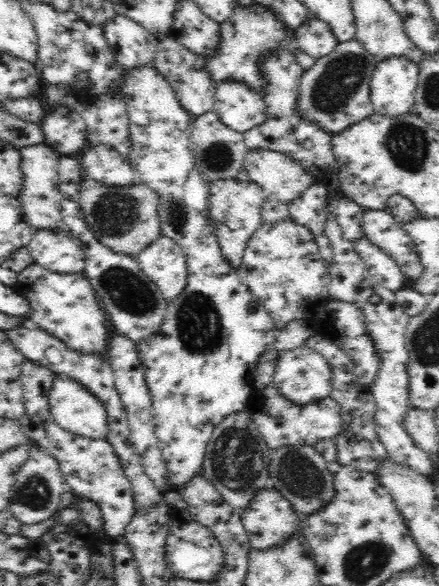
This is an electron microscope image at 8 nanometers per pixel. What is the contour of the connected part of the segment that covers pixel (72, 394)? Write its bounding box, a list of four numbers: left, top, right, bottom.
[49,376,108,440]

